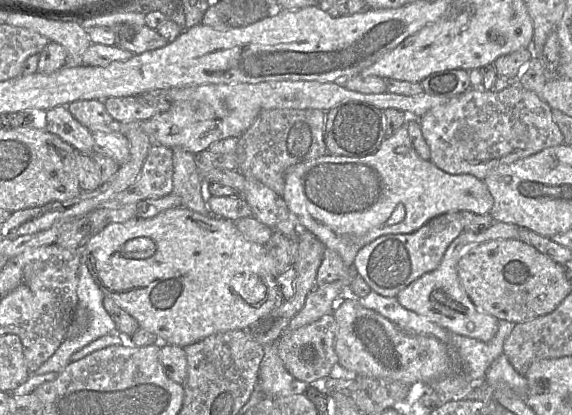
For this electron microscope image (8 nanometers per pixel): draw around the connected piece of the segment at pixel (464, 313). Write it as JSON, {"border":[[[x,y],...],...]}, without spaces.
{"border":[[[494,222],[489,229],[480,233],[463,231],[450,243],[438,267],[432,272],[419,277],[401,290],[395,296],[396,299],[404,308],[424,316],[430,322],[451,333],[483,342],[492,340],[497,332],[499,320],[479,310],[470,300],[458,276],[458,261],[468,250],[481,243],[498,239],[517,239],[519,231],[520,228],[518,226],[503,222]]]}

